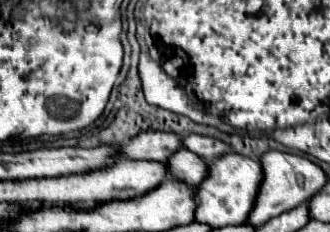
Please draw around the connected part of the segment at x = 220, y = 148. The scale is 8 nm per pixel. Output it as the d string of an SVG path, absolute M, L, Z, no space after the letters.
M199 134L185 136L183 148L197 154L197 156L203 156L203 160L215 160L215 158L223 156L223 152L229 152L227 144L213 140L213 138L207 138L207 136L199 136Z

